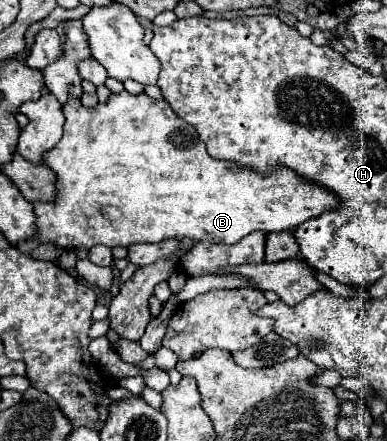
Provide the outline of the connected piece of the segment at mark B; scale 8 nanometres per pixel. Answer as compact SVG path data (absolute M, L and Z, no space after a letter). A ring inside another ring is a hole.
M127 91L121 93L111 93L107 103L97 103L95 107L87 109L81 105L81 101L77 97L67 97L65 105L63 105L63 113L65 113L65 127L63 127L63 137L61 141L55 145L55 149L49 149L43 157L43 165L49 167L55 175L57 175L57 183L55 183L55 193L57 197L51 203L33 203L33 211L37 215L37 233L29 239L29 241L21 241L17 245L17 249L21 253L29 253L33 249L37 249L37 245L43 243L53 243L59 249L65 251L77 251L77 249L91 249L95 245L107 245L107 247L129 247L133 243L159 243L165 239L183 239L189 237L195 243L199 241L211 241L211 243L237 243L239 239L243 239L245 235L253 233L253 231L263 231L263 233L273 233L273 231L293 231L297 225L301 225L303 221L321 215L327 209L337 207L337 199L331 193L325 193L325 189L319 189L317 185L311 185L309 181L301 181L299 177L295 177L295 173L291 169L273 169L273 173L261 177L259 173L253 173L249 169L241 169L237 165L233 165L231 161L217 161L213 159L207 149L205 143L201 143L201 139L197 137L197 131L187 125L187 121L183 121L165 101L157 101L151 99L147 93L141 95L131 95Z

